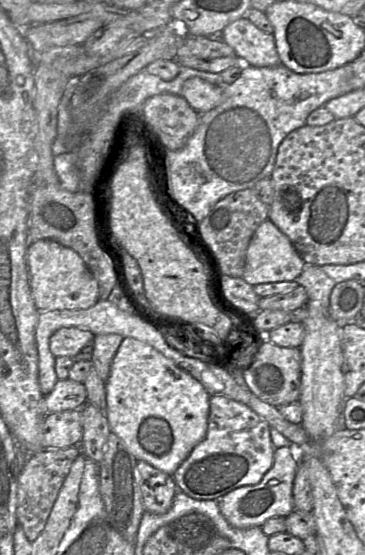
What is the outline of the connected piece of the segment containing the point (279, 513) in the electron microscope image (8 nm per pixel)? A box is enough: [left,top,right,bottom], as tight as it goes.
[219,446,299,528]

